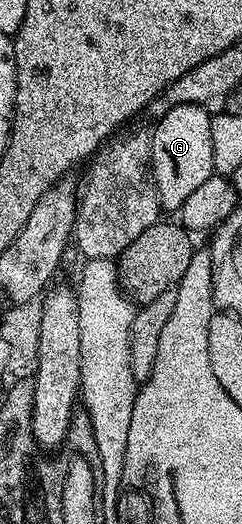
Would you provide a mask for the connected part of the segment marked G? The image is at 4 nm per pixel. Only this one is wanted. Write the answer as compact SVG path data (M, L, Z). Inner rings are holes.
M174 105L154 122L151 135L151 175L164 210L177 211L189 199L189 194L201 187L215 173L213 163L212 114L200 105Z

